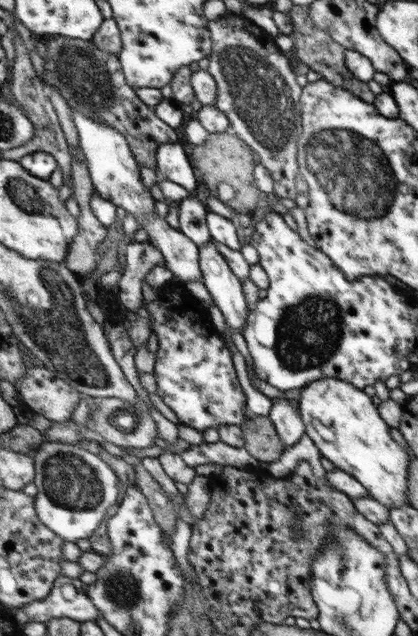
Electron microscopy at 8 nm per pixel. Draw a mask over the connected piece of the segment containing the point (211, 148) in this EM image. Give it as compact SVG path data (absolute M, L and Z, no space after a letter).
M229 130L222 134L211 134L204 143L194 145L192 149L193 163L202 173L207 187L211 188L211 193L237 214L242 215L250 215L250 211L254 211L260 201L260 191L256 189L254 181L254 159L248 146L238 137L234 137Z

